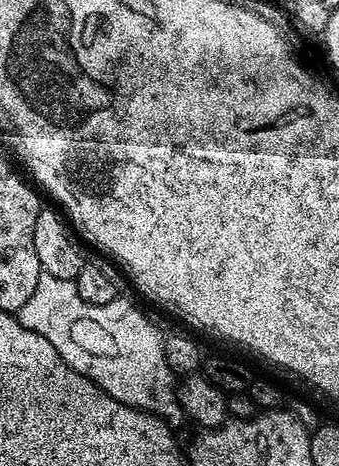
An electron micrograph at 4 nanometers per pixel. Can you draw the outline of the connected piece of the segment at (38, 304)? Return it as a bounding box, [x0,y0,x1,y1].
[17,274,184,425]

